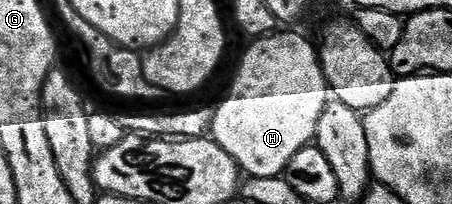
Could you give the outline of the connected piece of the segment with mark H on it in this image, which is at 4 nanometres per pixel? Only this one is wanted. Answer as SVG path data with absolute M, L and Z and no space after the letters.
M277 32L269 37L253 41L249 46L252 47L245 52L244 59L240 62L240 71L237 72L236 79L232 82L232 91L229 92L228 99L220 107L215 107L210 134L215 142L235 160L245 175L253 178L257 178L258 176L281 176L284 173L286 164L290 164L290 156L294 156L294 152L298 152L315 139L318 120L322 116L325 106L330 101L328 82L324 78L323 68L320 67L320 55L317 47L315 45L311 46L300 34L283 34L283 32Z

